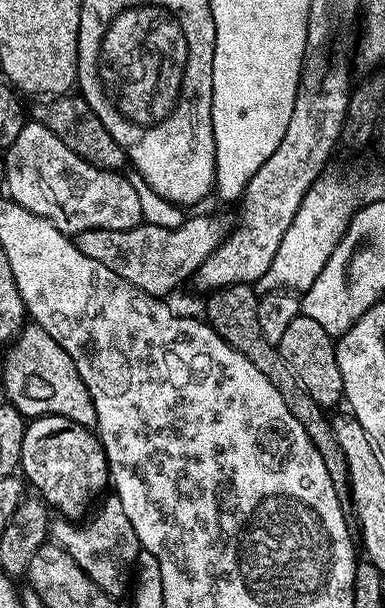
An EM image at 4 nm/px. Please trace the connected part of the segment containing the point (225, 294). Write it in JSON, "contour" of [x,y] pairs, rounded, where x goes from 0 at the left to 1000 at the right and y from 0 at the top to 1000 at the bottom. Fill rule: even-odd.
{"contour":[[[600,467],[584,474],[558,475],[540,493],[540,520],[535,531],[558,543],[584,563],[618,582],[636,586],[660,604],[681,615],[691,615],[691,623],[712,633],[712,641],[732,648],[732,661],[743,661],[753,681],[784,694],[784,707],[816,727],[826,747],[836,747],[836,760],[847,766],[847,780],[857,780],[857,793],[868,799],[868,813],[878,813],[883,836],[899,845],[917,840],[914,808],[909,806],[909,773],[899,773],[899,747],[888,747],[888,734],[878,734],[878,720],[868,720],[862,692],[855,679],[805,655],[805,646],[790,637],[784,628],[774,628],[764,609],[732,589],[725,571],[701,563],[691,563],[681,549],[681,535],[670,531],[670,497],[675,487],[668,475],[649,467]]]}

